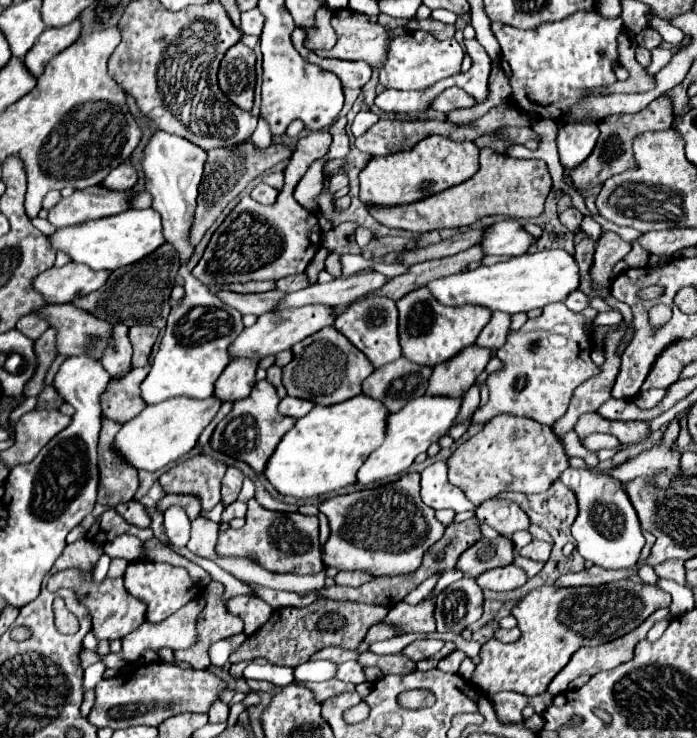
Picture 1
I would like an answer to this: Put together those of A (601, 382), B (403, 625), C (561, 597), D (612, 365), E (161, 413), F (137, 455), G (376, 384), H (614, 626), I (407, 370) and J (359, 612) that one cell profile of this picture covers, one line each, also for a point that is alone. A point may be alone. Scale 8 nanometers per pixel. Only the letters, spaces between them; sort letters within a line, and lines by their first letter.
A D
B
C H
E F
G I
J

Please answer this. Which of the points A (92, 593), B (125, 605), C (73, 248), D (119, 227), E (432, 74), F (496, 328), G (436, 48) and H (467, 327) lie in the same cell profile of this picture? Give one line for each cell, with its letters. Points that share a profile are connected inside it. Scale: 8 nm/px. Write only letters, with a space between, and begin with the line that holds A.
A B
C D
E G
F
H

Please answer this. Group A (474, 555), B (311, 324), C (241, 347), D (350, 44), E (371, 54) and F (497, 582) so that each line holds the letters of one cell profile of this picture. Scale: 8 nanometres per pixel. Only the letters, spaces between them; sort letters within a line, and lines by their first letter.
A
B C
D E
F

